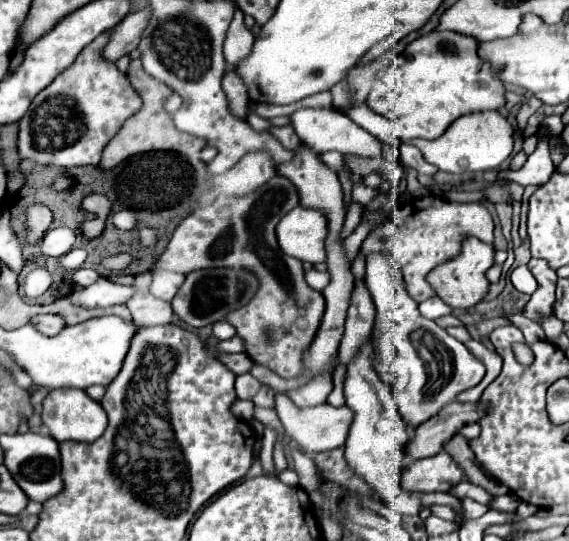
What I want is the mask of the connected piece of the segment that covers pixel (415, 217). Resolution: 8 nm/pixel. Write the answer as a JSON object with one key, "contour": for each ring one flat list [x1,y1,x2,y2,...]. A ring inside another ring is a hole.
{"contour":[[428,194,424,198,412,200,412,204,404,208,394,210,382,228,366,236,366,240,362,242,362,252,364,254,380,252,380,250,390,252,394,260,402,266,408,294,416,302,424,302,426,298,434,296,424,276,440,262,456,256,460,252,460,242,464,236,476,236,482,242,492,244,494,242,492,230,494,230,492,216,480,202,450,202,446,198]]}

